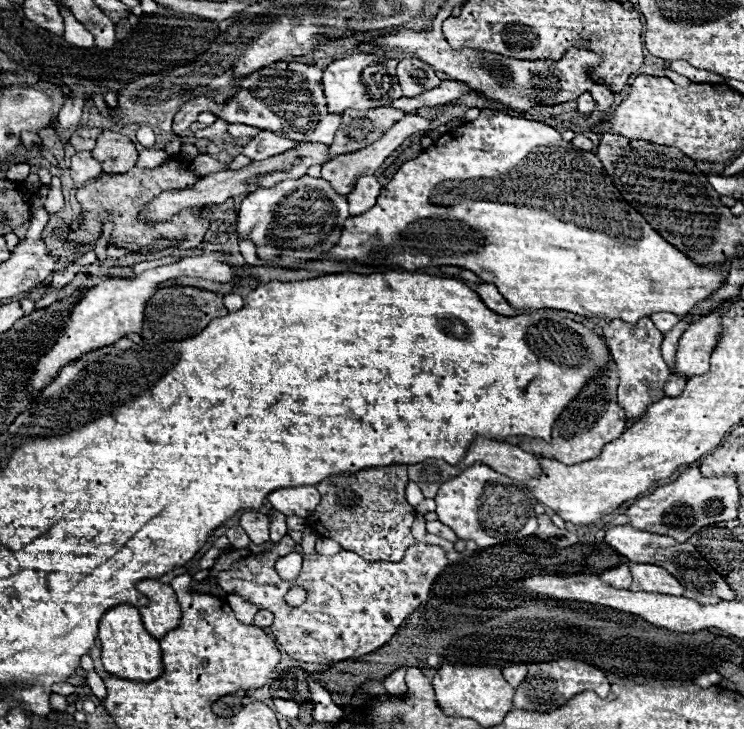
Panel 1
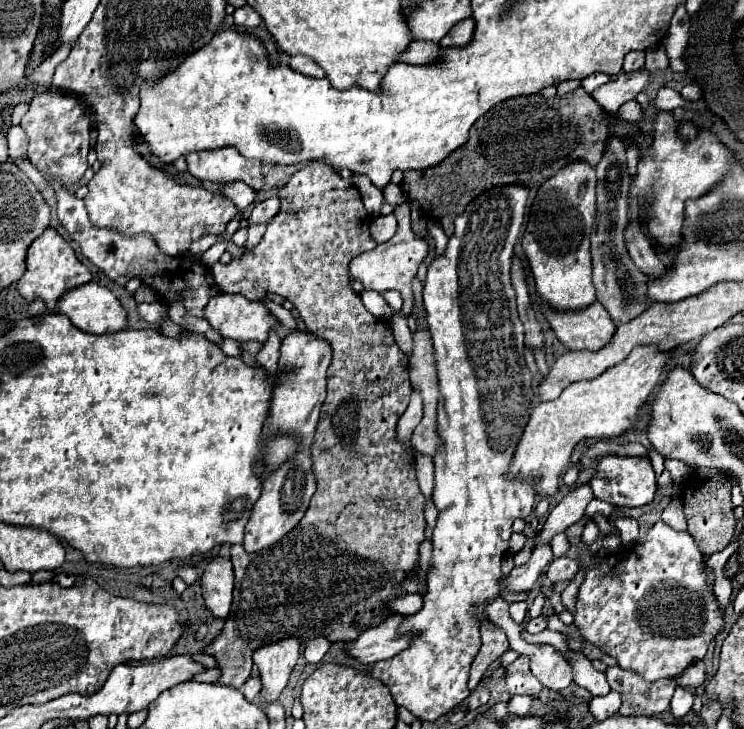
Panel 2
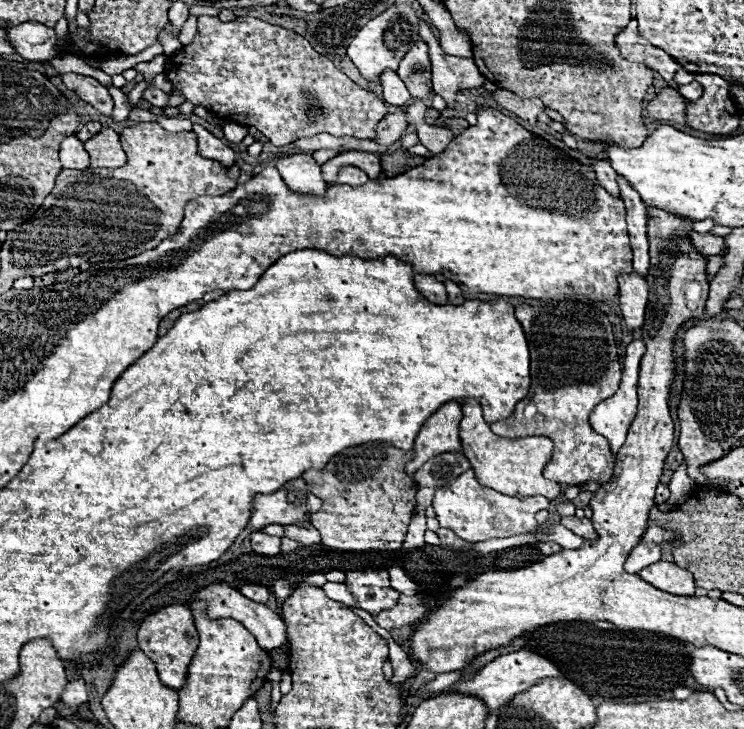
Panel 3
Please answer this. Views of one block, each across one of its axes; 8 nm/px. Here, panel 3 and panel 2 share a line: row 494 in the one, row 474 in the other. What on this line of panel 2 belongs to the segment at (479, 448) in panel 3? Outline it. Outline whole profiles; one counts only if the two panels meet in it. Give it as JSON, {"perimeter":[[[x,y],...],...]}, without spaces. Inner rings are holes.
{"perimeter":[[[638,346],[626,360],[608,368],[594,380],[570,384],[556,400],[542,402],[534,408],[532,418],[522,434],[518,452],[510,466],[514,478],[542,476],[536,486],[536,497],[556,494],[560,488],[560,474],[570,464],[570,454],[580,440],[586,438],[616,438],[632,428],[640,408],[648,402],[650,392],[658,384],[658,376],[670,360],[670,352],[658,352],[654,346]]]}

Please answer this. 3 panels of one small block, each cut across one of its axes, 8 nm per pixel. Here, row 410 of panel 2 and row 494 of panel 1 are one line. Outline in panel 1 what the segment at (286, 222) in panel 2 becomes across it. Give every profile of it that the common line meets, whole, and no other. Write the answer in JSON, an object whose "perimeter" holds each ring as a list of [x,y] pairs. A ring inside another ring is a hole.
{"perimeter":[[[376,466],[356,474],[328,476],[316,486],[322,502],[308,518],[308,524],[324,538],[338,540],[344,550],[356,552],[370,562],[400,562],[406,548],[416,542],[410,532],[416,512],[406,502],[406,484],[406,466]]]}

